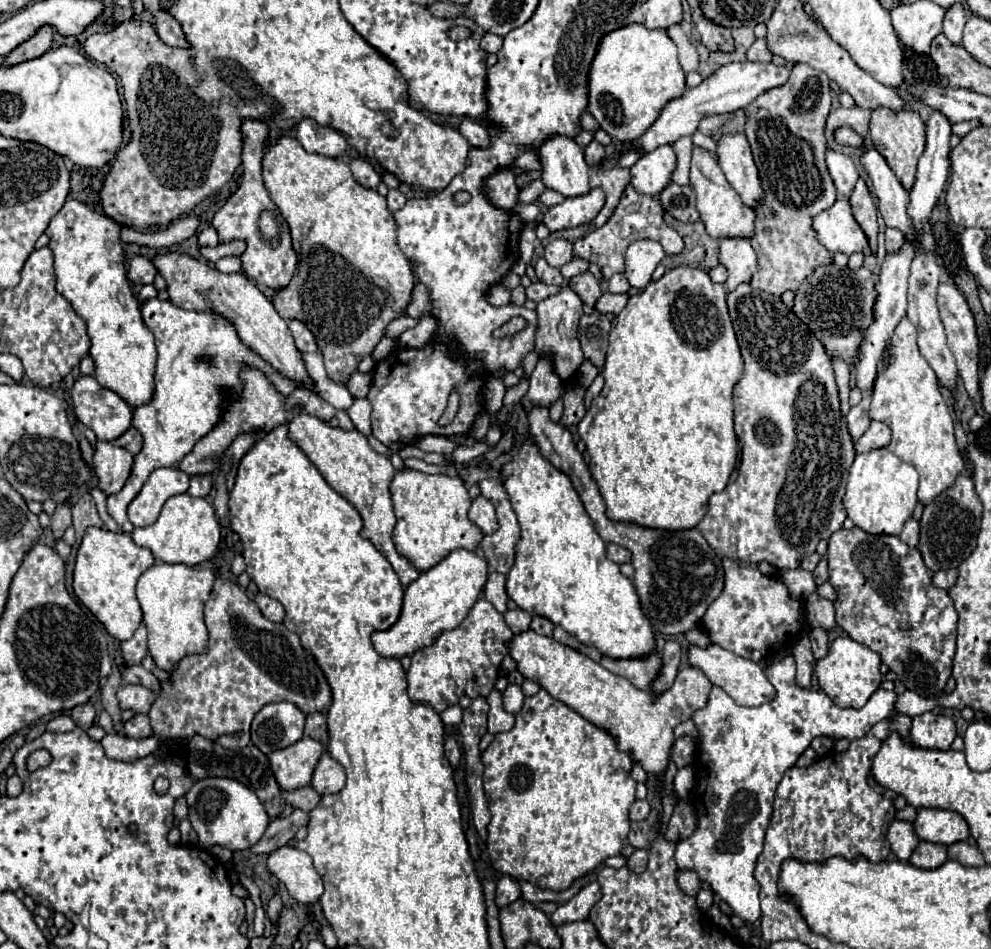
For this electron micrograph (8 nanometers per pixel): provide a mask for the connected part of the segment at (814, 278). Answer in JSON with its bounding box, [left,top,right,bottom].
[793,262,877,366]

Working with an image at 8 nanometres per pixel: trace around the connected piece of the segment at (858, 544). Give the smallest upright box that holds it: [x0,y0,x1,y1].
[827,528,959,698]

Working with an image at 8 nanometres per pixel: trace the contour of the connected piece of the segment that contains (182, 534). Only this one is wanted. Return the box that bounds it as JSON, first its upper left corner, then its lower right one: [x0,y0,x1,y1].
[131,494,219,564]

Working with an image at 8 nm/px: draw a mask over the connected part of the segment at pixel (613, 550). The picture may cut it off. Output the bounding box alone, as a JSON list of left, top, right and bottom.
[607,544,631,564]

